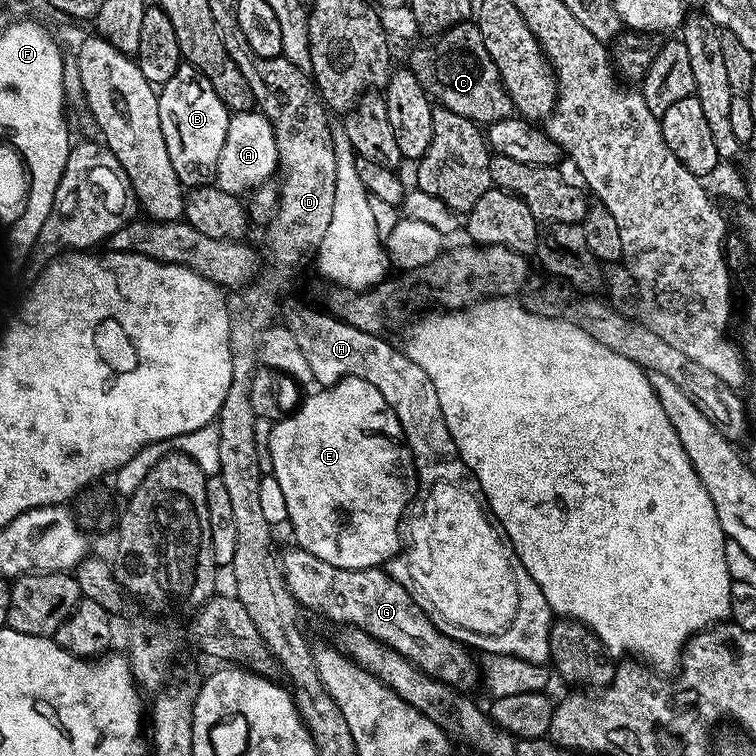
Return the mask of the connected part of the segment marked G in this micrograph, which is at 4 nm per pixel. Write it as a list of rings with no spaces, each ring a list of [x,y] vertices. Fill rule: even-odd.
[[[292,546],[282,556],[282,571],[286,586],[301,609],[321,612],[326,619],[333,620],[336,626],[362,629],[387,648],[393,648],[405,656],[427,676],[441,680],[451,688],[468,690],[471,686],[473,653],[464,645],[451,640],[447,631],[440,629],[439,632],[432,625],[433,617],[412,601],[413,593],[408,593],[398,581],[391,580],[383,567],[330,566],[330,562],[322,562],[322,558],[310,554],[304,548]]]

